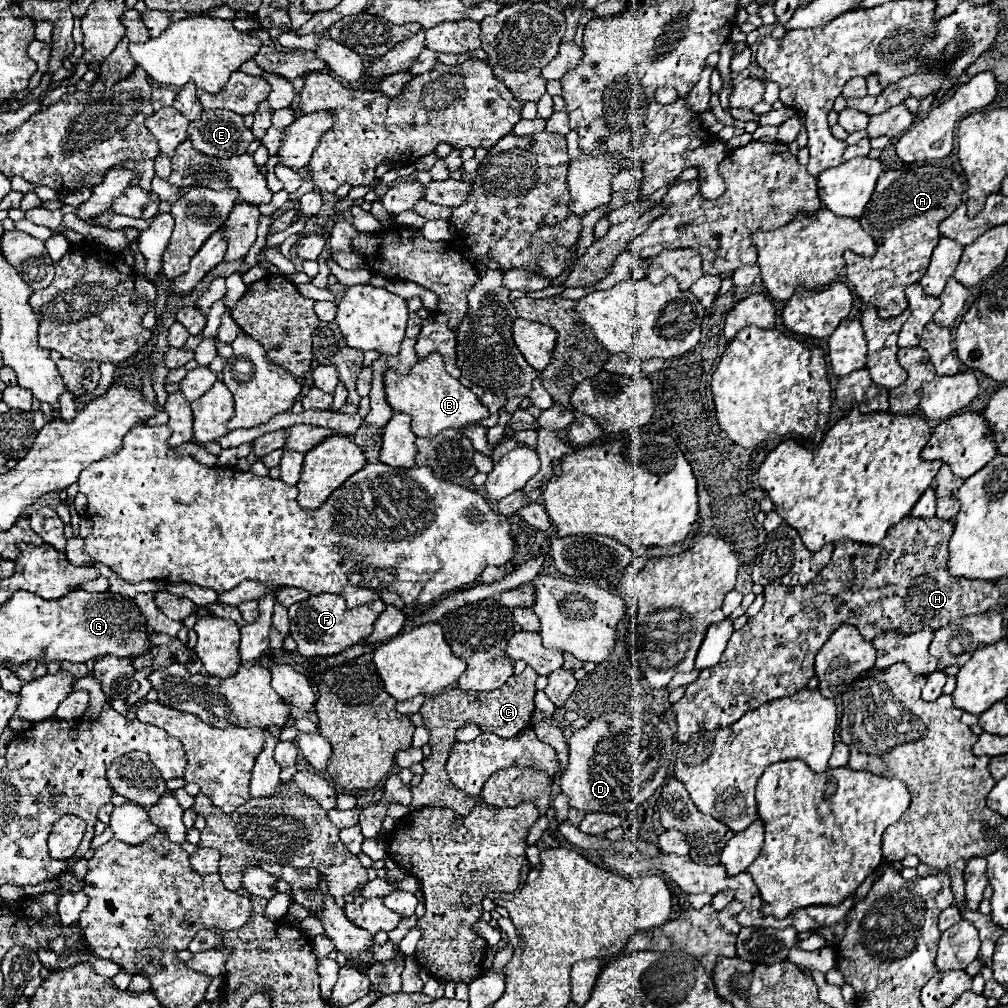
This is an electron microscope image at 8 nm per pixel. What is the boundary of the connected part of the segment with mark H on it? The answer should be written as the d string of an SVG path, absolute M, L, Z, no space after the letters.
M907 515L899 525L893 525L887 531L887 537L879 545L859 545L855 541L837 541L831 561L823 571L807 585L787 587L787 585L767 585L765 603L755 617L749 617L743 629L733 631L721 661L715 667L703 669L701 675L687 685L685 695L673 703L677 715L677 739L687 741L693 733L703 729L719 729L735 723L747 711L757 709L765 701L793 695L801 691L813 673L815 653L827 643L831 633L839 625L847 623L861 631L867 641L875 637L897 631L903 635L923 631L923 629L941 629L943 625L965 617L981 615L989 611L999 601L999 587L993 581L953 577L947 569L949 561L949 539L953 533L951 519L939 517L913 517Z

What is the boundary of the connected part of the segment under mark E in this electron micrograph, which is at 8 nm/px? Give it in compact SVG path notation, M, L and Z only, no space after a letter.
M203 111L199 121L193 121L187 129L193 147L209 157L233 157L243 155L253 141L253 133L243 125L243 117L227 111Z

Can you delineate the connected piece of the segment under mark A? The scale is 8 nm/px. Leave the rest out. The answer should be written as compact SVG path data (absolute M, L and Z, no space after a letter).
M923 165L913 169L885 171L867 203L859 223L875 239L877 253L873 257L845 253L847 279L863 303L875 307L881 317L895 317L907 309L905 287L917 283L927 267L929 257L939 241L939 223L949 217L961 203L963 183L951 169L939 165Z

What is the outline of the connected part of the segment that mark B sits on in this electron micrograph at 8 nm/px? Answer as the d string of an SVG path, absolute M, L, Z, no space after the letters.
M431 353L419 359L407 375L399 375L395 369L385 369L383 385L387 393L387 403L391 405L391 409L413 417L413 433L417 437L435 437L437 433L449 427L461 429L489 415L487 407L481 405L477 395L471 389L463 387L457 379L453 379L445 371L445 363L439 353Z

